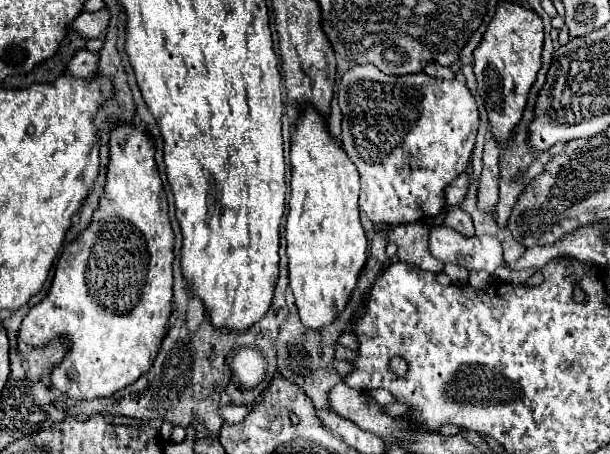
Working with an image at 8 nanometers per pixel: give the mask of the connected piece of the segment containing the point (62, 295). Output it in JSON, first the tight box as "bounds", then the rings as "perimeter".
{"bounds":[18,126,174,400],"perimeter":[[[118,126],[116,130],[110,132],[110,162],[108,162],[108,178],[106,178],[106,188],[104,188],[104,198],[100,200],[100,208],[94,212],[94,218],[92,218],[92,224],[80,232],[80,236],[70,244],[66,246],[64,254],[60,256],[58,264],[56,264],[56,276],[52,280],[52,286],[50,286],[50,292],[48,296],[36,304],[28,314],[26,318],[22,320],[22,326],[20,326],[20,334],[18,338],[34,348],[42,348],[46,346],[48,342],[52,342],[54,338],[66,338],[70,340],[70,350],[66,352],[64,360],[52,368],[50,372],[50,384],[54,388],[58,388],[62,394],[70,396],[70,398],[76,398],[76,400],[94,400],[94,398],[108,398],[112,396],[114,392],[130,386],[132,382],[136,382],[144,372],[150,370],[156,354],[158,354],[158,348],[162,344],[162,338],[166,336],[166,328],[168,328],[168,318],[172,314],[172,260],[174,260],[174,234],[172,234],[172,226],[170,226],[170,220],[168,220],[168,204],[166,204],[166,192],[164,192],[164,186],[162,186],[162,180],[160,180],[160,174],[158,174],[158,168],[156,168],[156,162],[154,162],[154,146],[152,146],[152,140],[148,134],[132,134],[132,126]]]}

